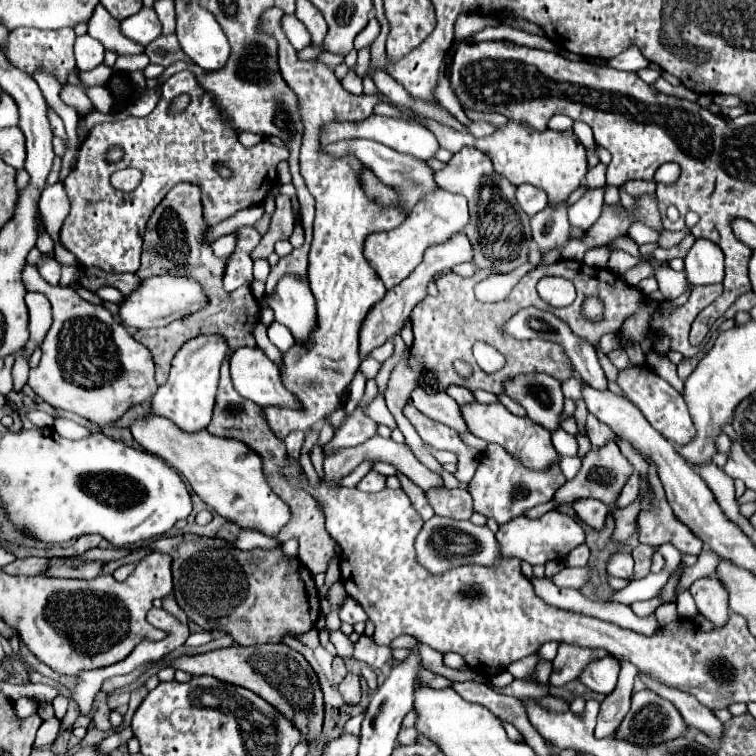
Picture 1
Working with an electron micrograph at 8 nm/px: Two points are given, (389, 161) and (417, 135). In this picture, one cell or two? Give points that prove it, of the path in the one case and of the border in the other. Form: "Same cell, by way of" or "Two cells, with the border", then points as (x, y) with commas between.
Two cells, with the border (322, 146), (324, 147), (327, 144), (346, 139), (374, 140), (401, 154), (425, 161)

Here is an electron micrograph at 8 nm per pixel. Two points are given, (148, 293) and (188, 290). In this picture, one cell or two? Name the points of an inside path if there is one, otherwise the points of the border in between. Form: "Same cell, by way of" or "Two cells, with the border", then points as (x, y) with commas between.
Same cell, by way of (168, 295)

